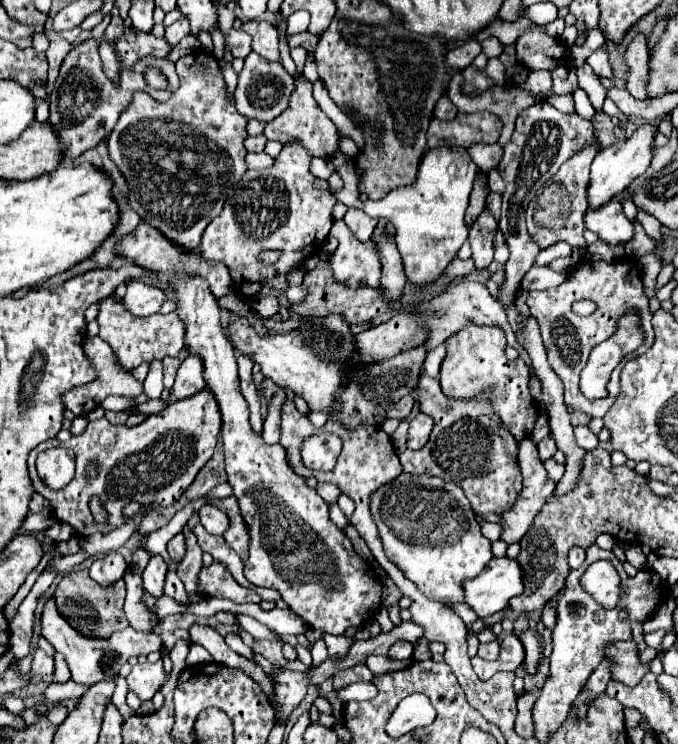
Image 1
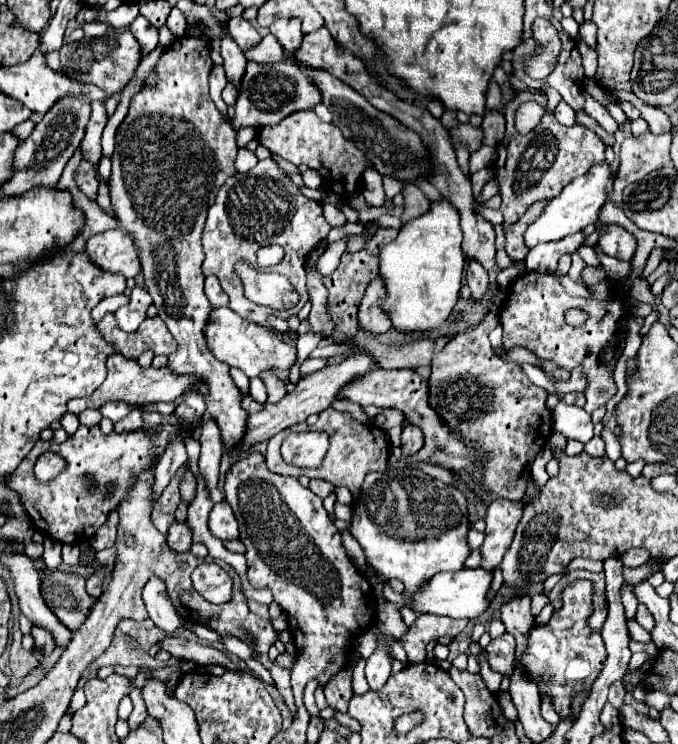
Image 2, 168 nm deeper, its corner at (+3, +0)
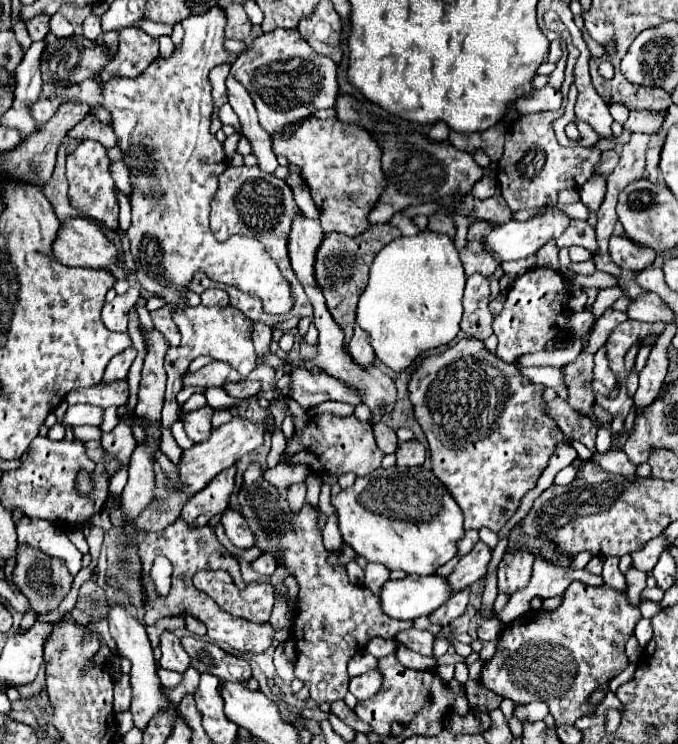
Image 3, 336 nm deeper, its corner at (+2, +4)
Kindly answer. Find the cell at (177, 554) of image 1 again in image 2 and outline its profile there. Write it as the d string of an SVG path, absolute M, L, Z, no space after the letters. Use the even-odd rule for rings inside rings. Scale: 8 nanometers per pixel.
M175 521L167 533L167 543L173 551L189 551L191 549L191 543L193 543L193 533L191 533L191 527L185 523L179 523Z

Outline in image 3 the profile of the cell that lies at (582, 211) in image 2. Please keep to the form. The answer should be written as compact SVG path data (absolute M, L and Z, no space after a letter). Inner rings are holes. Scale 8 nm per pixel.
M544 207L544 211L540 215L530 217L528 221L508 221L508 223L504 223L502 227L494 229L484 241L486 241L486 247L496 253L496 259L500 263L502 261L514 261L514 259L524 259L528 255L534 255L548 241L558 239L568 229L570 221L572 219L564 211L560 211L556 207Z

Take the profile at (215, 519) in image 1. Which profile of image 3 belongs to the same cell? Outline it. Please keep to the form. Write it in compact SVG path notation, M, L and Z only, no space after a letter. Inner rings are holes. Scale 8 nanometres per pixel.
M226 509L222 513L222 525L224 525L224 531L226 531L226 537L236 545L236 547L252 547L254 545L254 535L252 531L246 527L244 523L244 517L240 513L236 513L234 509Z

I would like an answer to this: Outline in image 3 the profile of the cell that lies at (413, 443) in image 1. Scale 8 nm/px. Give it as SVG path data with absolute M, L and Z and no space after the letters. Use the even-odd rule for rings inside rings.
M418 439L412 441L404 441L398 445L396 457L398 457L398 465L400 467L410 467L410 465L422 465L424 463L424 445Z

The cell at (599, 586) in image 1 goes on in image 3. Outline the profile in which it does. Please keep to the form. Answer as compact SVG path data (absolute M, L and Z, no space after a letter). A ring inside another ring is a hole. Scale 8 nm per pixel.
M580 581L570 583L564 591L564 601L556 611L528 611L520 619L504 627L496 655L484 663L480 681L494 693L512 699L516 705L532 701L544 701L556 719L556 727L572 725L578 717L590 713L594 707L586 703L590 693L600 685L608 683L620 671L626 669L628 659L624 655L624 643L632 635L636 623L642 619L638 607L628 605L626 597L618 591L602 585L590 587Z

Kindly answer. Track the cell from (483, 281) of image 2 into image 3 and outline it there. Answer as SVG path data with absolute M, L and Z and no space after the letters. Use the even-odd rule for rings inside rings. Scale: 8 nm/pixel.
M470 275L464 291L464 317L460 323L466 335L484 341L492 333L492 313L488 309L490 299L488 277Z

